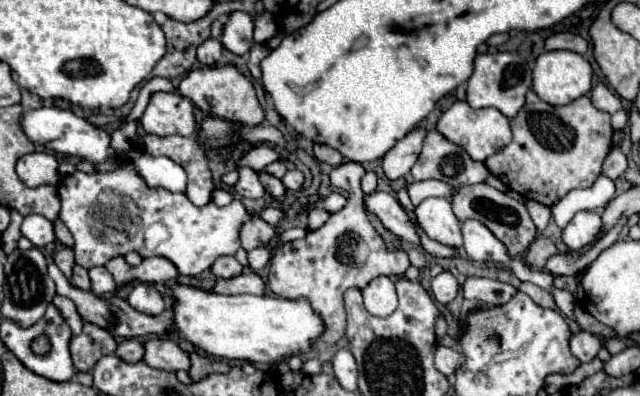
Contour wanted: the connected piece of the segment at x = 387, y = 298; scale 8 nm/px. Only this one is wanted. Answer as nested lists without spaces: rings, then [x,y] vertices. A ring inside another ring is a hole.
[[[388,276],[374,278],[362,290],[362,296],[364,296],[364,306],[372,316],[380,316],[380,318],[390,316],[398,306],[394,282]]]

